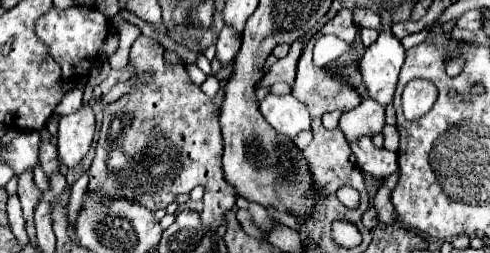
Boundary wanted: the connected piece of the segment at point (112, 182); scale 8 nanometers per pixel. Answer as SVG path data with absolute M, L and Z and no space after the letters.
M140 36L132 44L130 66L134 68L134 74L138 78L148 72L150 82L134 84L130 92L126 92L116 102L104 108L104 120L102 120L100 140L96 146L96 156L88 170L90 176L88 192L124 198L156 212L172 204L178 194L188 194L192 188L204 186L204 210L200 218L202 224L216 230L218 224L222 222L224 212L232 210L236 204L236 190L224 180L224 172L222 172L222 128L218 116L224 100L224 88L220 88L214 100L208 98L200 90L200 86L192 84L190 78L186 78L186 70L182 64L166 64L164 52L166 50L162 44L146 36Z

